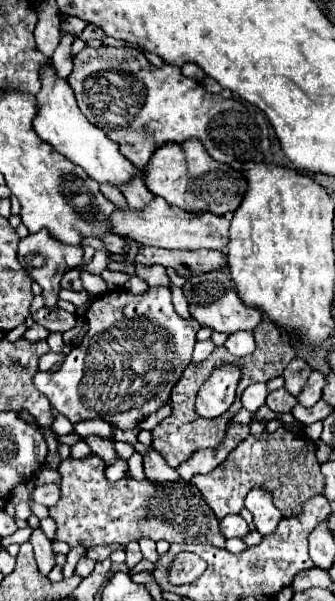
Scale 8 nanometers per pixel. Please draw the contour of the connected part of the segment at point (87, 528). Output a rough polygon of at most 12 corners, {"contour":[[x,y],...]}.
{"contour":[[100,456],[60,464],[50,508],[68,546],[224,548],[186,480],[106,478]]}

